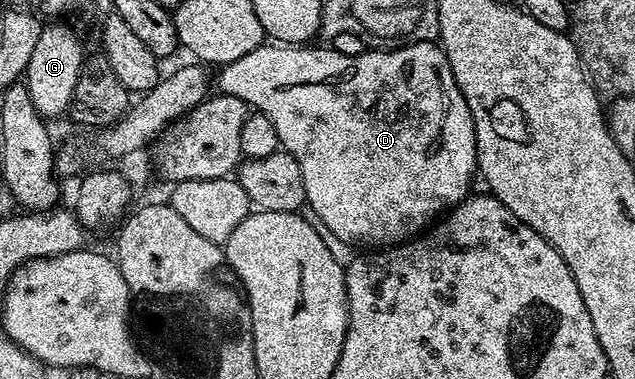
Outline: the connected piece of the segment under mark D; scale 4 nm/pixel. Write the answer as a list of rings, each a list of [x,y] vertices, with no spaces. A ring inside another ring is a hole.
[[[411,42],[408,46],[381,48],[385,50],[367,48],[359,56],[343,56],[343,52],[335,52],[326,47],[324,50],[321,46],[313,45],[317,44],[263,44],[255,48],[255,52],[247,52],[247,56],[239,56],[239,60],[220,67],[216,71],[217,76],[215,74],[216,89],[222,94],[230,94],[243,100],[246,106],[265,114],[271,124],[275,124],[275,132],[279,132],[281,141],[280,149],[290,154],[295,164],[299,164],[299,172],[303,172],[303,188],[308,209],[313,209],[312,217],[330,235],[333,233],[341,242],[361,246],[357,248],[388,248],[422,233],[438,215],[452,210],[467,197],[473,174],[475,178],[478,173],[475,124],[471,120],[467,100],[463,100],[463,92],[459,92],[455,84],[455,76],[447,64],[447,56],[440,45],[433,42]]]

